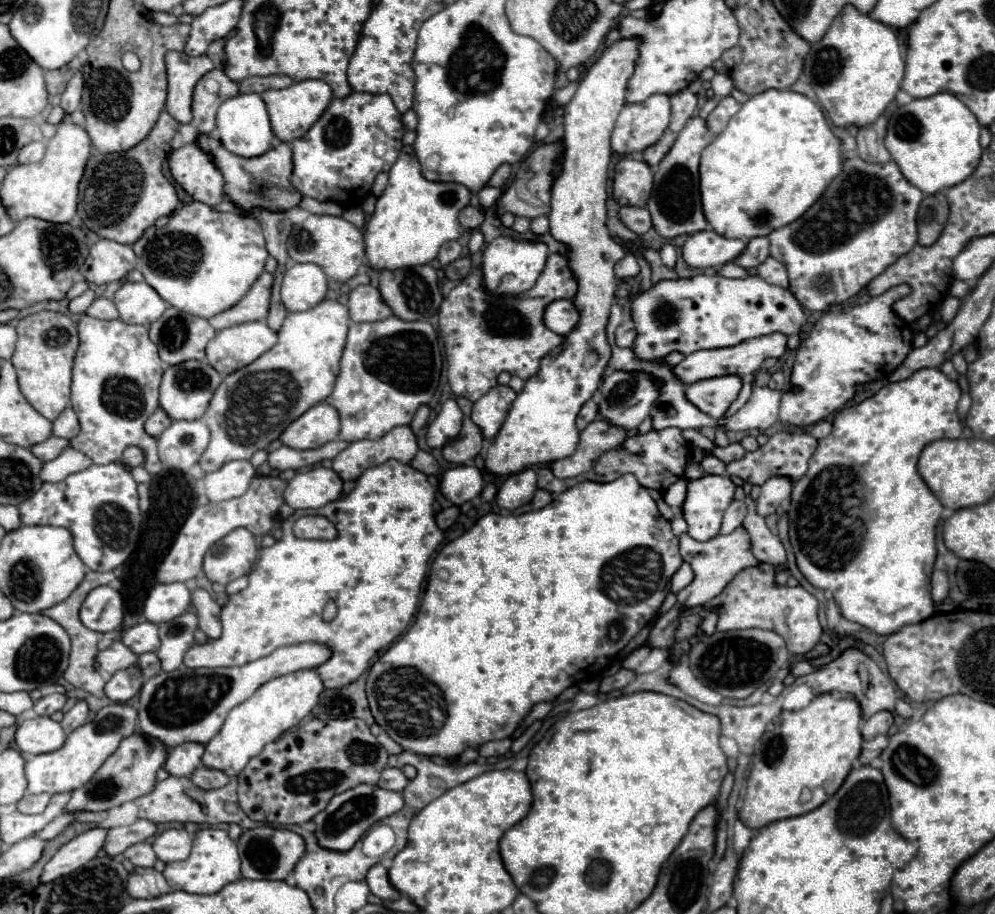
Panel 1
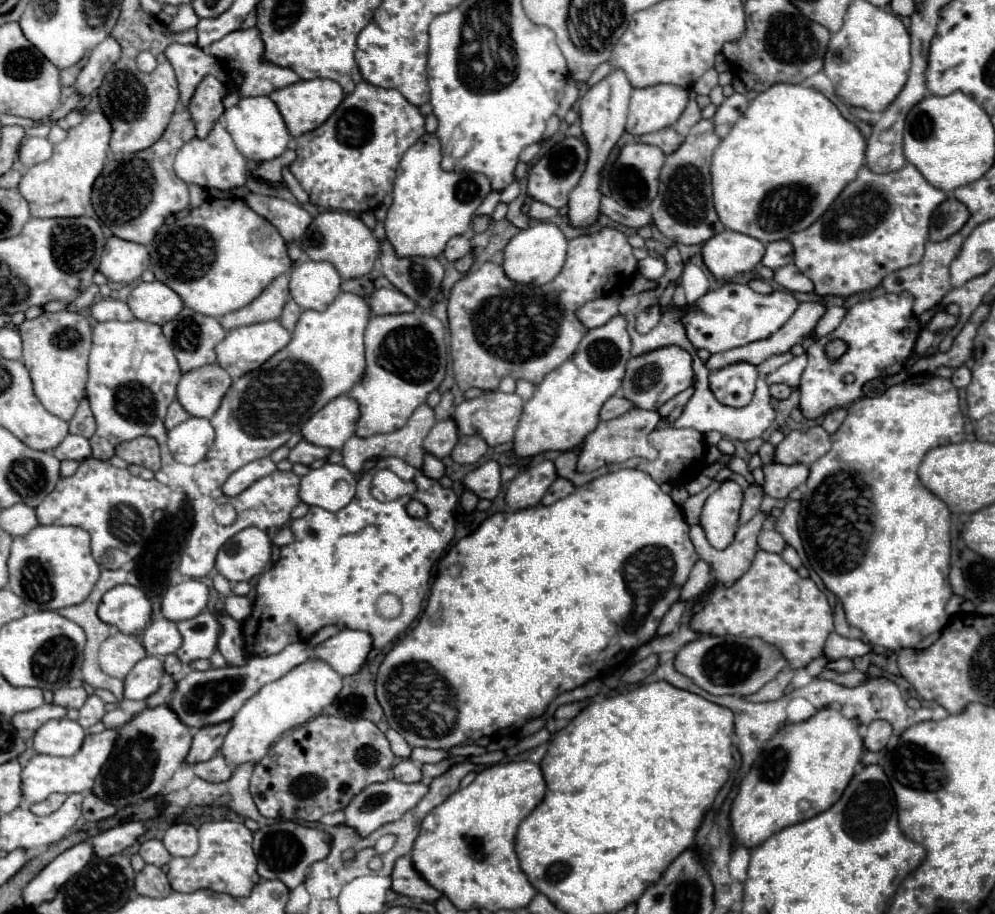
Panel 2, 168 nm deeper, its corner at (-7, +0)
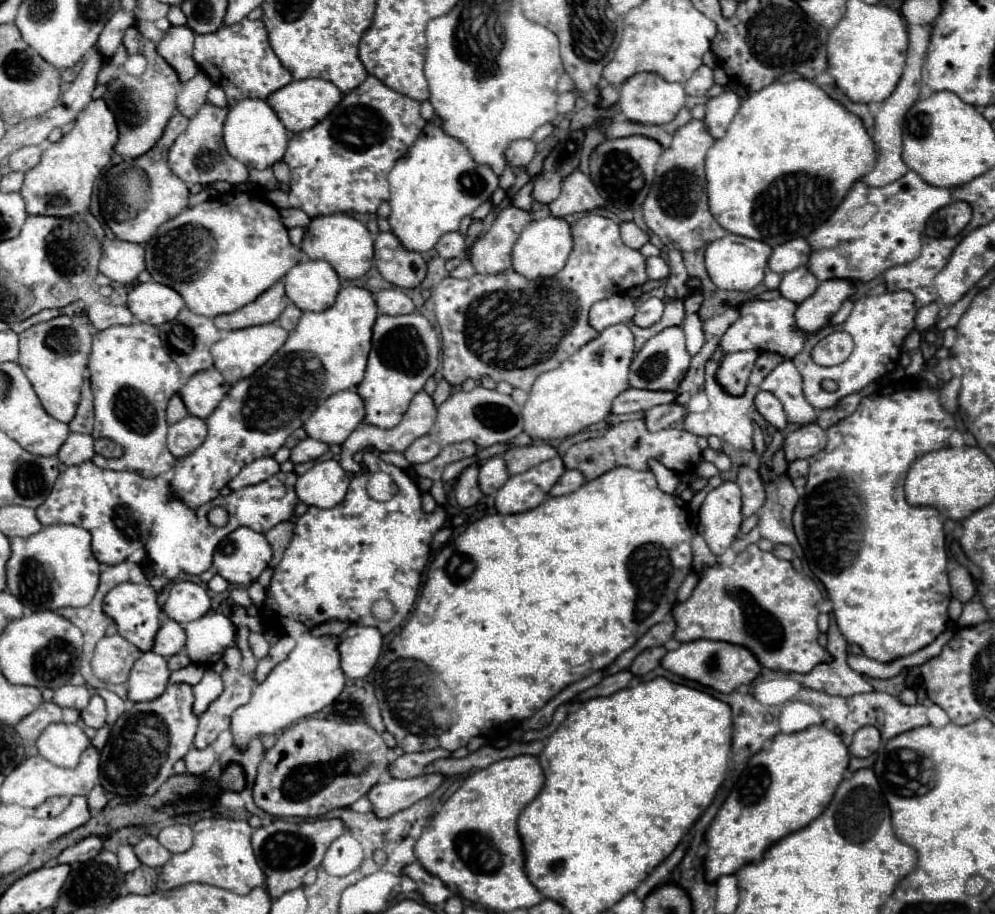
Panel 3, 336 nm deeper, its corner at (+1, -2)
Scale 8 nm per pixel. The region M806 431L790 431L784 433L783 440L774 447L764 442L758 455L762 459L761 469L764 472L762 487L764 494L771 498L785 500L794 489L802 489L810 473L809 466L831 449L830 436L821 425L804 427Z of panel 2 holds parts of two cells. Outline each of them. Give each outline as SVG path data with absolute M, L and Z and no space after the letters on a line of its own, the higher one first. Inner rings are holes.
M821 425L804 427L806 431L784 433L783 440L775 447L774 460L784 465L803 463L812 466L831 449L830 436Z
M770 442L761 445L758 455L762 459L764 472L762 487L764 494L771 498L785 500L794 489L802 489L810 473L809 465L797 463L784 465L774 460L775 447Z

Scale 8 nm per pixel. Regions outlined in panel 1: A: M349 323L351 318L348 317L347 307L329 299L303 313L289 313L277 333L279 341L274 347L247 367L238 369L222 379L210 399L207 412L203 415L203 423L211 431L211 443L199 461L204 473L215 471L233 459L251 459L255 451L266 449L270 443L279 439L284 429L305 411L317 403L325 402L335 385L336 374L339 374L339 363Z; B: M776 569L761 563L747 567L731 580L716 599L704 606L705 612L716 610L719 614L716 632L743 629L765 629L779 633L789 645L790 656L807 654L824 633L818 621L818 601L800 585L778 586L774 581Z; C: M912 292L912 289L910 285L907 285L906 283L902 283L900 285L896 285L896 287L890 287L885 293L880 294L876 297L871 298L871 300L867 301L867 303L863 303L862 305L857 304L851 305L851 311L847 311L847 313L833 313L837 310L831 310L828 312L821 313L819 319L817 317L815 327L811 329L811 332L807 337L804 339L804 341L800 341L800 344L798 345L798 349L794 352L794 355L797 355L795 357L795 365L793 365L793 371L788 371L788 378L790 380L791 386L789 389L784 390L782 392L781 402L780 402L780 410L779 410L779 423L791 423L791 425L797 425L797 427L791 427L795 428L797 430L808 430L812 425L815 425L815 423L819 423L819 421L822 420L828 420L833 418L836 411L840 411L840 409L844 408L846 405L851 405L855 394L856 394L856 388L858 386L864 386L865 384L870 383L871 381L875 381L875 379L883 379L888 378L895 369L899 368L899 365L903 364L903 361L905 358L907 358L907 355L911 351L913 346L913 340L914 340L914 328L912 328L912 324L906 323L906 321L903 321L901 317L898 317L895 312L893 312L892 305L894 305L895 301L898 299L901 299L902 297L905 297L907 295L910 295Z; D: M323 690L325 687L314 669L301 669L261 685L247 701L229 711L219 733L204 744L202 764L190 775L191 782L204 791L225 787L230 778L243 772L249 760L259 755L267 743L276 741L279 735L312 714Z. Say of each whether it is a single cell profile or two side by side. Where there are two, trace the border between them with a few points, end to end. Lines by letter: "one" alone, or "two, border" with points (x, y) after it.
A: one
B: one
C: one
D: two, border (201, 764), (209, 768), (222, 770), (230, 777)

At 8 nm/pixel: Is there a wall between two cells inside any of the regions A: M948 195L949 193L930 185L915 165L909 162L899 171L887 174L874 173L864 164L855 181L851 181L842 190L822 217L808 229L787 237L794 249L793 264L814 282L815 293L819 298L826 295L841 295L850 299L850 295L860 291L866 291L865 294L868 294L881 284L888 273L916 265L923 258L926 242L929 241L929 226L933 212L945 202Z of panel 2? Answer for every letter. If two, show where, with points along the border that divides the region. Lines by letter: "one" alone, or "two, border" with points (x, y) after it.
A: one

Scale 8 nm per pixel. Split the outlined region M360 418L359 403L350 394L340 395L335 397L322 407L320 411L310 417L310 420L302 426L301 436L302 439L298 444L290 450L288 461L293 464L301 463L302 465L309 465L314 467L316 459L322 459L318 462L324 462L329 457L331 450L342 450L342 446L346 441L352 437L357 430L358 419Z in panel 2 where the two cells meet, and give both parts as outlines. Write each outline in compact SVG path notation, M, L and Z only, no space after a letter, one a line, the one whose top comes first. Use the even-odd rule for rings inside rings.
M350 394L335 397L302 426L301 436L314 445L342 450L357 430L359 403Z
M301 439L298 444L290 450L290 454L288 455L288 461L291 461L293 464L301 463L302 465L309 465L314 467L316 463L316 459L322 459L318 462L324 462L329 457L331 449L328 447L322 447L318 445L314 445L314 443L310 443L305 439Z

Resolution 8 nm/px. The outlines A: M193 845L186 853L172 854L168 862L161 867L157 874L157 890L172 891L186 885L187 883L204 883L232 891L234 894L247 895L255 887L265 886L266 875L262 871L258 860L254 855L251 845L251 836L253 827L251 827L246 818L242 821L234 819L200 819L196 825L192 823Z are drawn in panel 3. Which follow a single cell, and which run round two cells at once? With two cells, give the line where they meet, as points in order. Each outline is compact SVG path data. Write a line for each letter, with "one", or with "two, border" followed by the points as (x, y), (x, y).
A: one

